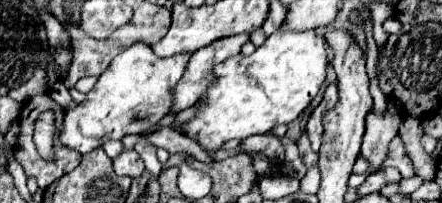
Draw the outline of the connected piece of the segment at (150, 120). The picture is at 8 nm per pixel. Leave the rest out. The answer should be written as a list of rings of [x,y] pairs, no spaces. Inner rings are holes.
[[[134,44],[120,52],[86,94],[84,102],[74,110],[66,110],[60,130],[62,146],[84,156],[106,140],[122,140],[126,134],[144,134],[154,128],[172,106],[172,88],[184,72],[184,62],[188,62],[188,56],[156,58],[146,44]]]

